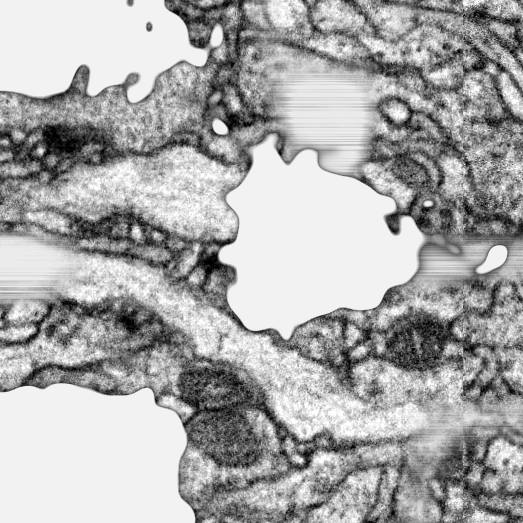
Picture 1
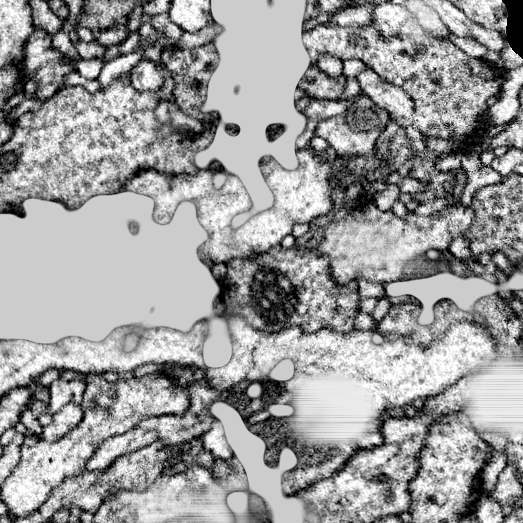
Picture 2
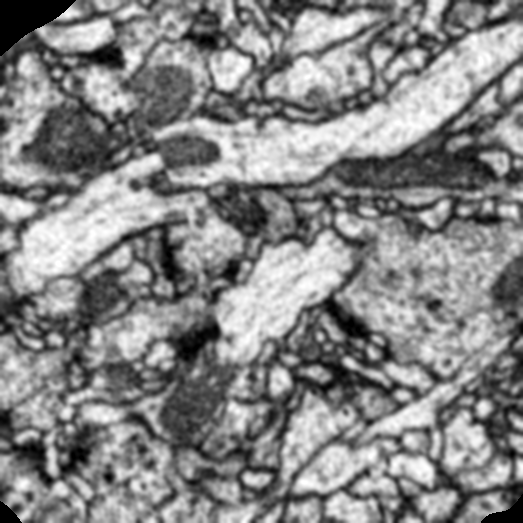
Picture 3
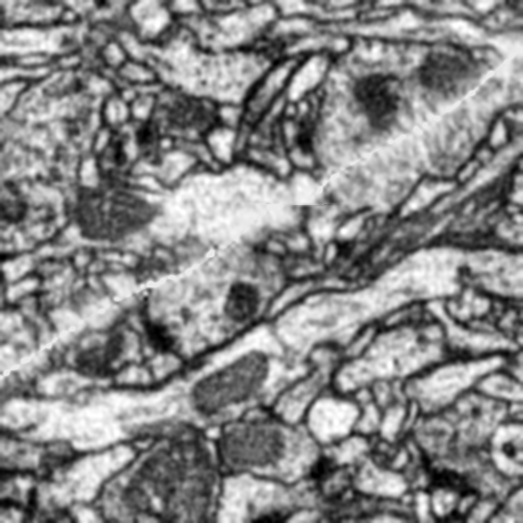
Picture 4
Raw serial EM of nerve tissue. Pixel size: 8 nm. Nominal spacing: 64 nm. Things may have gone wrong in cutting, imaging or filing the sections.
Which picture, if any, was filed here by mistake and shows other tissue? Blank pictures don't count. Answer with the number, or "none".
none

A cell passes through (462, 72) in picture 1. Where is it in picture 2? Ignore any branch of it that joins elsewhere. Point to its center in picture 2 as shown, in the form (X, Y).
(352, 17)

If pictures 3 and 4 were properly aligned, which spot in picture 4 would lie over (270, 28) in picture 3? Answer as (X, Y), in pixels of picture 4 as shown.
(394, 420)

